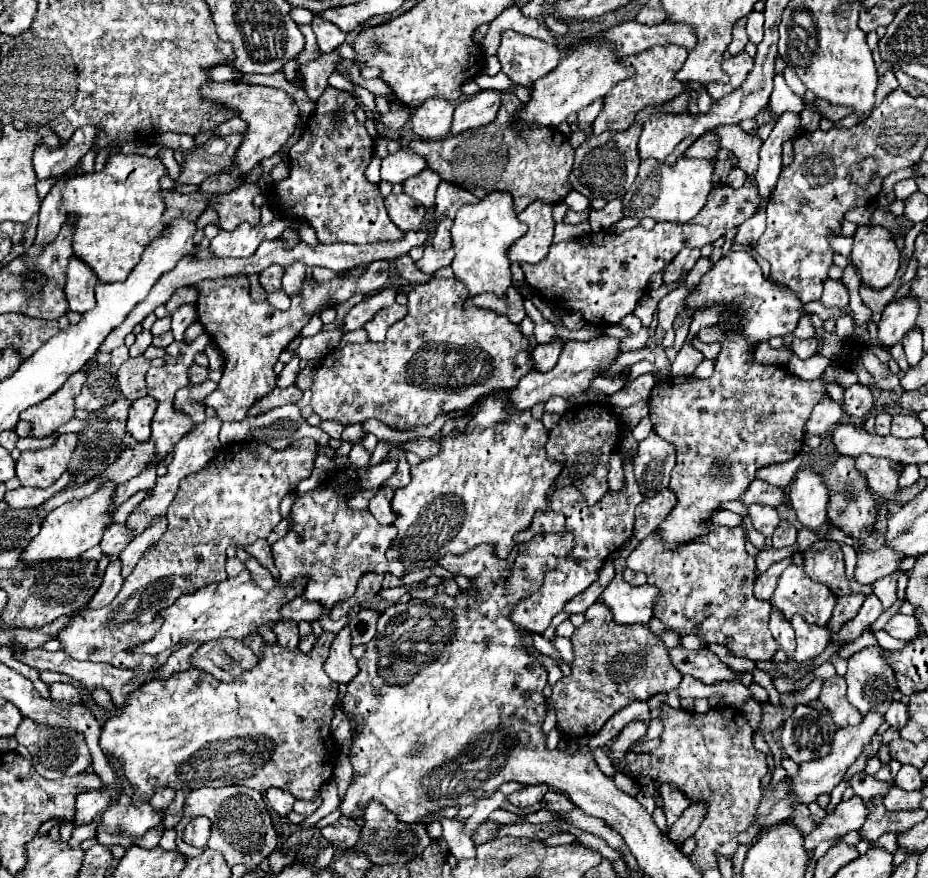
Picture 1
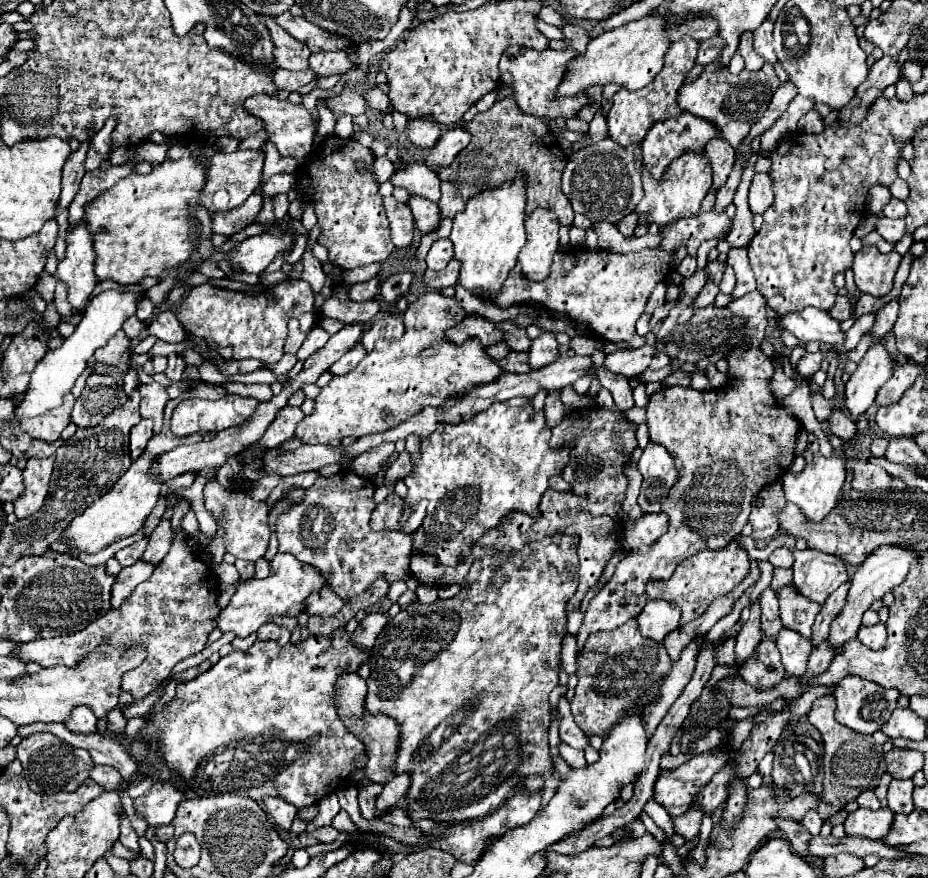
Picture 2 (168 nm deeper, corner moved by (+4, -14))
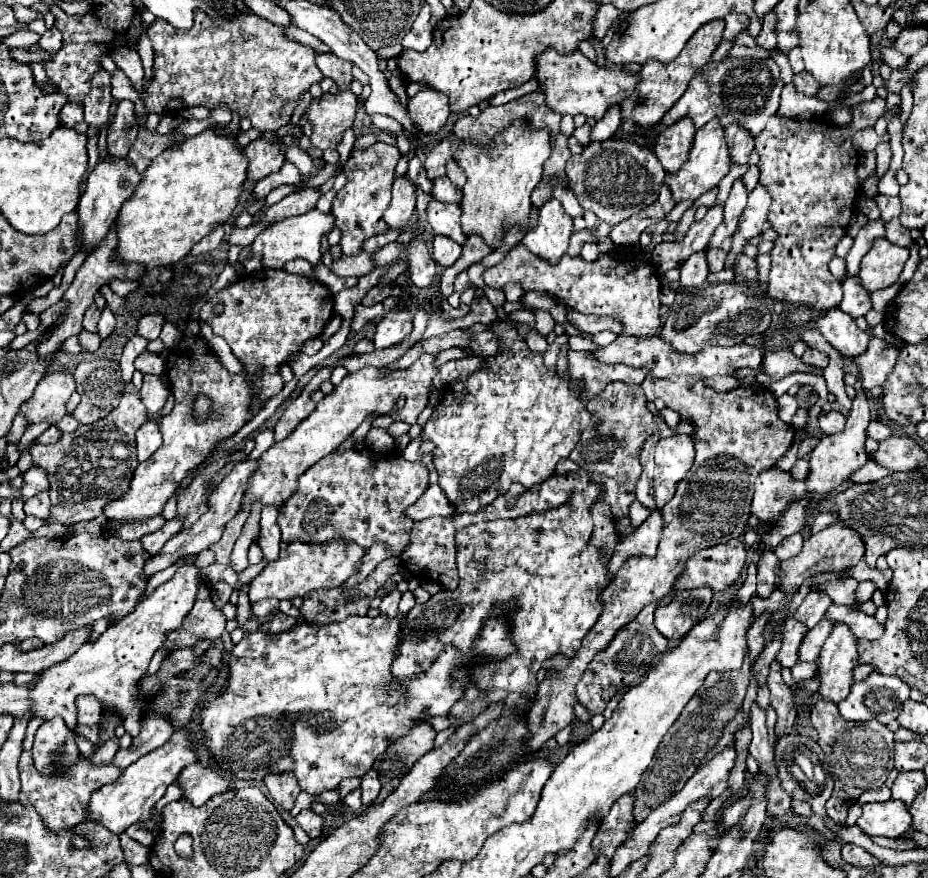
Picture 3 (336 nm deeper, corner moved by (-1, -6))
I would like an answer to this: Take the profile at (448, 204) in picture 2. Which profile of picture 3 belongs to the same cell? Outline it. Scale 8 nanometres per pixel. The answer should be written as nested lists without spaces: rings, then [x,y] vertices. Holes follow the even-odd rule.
[[[451,160],[451,162],[447,162],[447,178],[461,190],[463,186],[465,186],[465,182],[467,182],[467,178],[465,178],[465,172],[463,172],[463,168],[455,162],[455,160]]]

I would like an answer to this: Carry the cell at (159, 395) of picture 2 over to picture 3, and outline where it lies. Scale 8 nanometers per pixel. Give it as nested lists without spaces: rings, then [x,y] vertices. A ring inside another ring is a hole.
[[[145,374],[143,386],[139,390],[139,396],[141,396],[143,404],[147,406],[149,418],[155,420],[155,422],[159,422],[161,420],[161,410],[165,406],[167,396],[169,396],[169,390],[163,386],[161,378],[153,376],[153,374]]]

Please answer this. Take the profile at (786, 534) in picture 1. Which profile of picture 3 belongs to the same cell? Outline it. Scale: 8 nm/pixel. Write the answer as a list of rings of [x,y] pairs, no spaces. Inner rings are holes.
[[[791,534],[775,548],[775,554],[777,554],[779,560],[789,560],[789,558],[793,558],[801,552],[801,546],[803,546],[803,536],[801,534]]]

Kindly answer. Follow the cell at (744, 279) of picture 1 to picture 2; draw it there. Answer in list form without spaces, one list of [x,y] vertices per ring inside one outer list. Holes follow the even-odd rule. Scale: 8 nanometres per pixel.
[[[804,308],[794,314],[786,314],[778,320],[778,328],[790,330],[802,342],[826,342],[826,344],[844,344],[846,336],[840,330],[840,322],[834,320],[828,312],[816,308]]]

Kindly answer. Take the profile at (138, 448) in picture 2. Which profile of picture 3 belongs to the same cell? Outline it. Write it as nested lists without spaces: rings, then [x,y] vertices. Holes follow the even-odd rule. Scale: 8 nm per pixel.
[[[149,420],[145,422],[139,430],[137,430],[137,458],[139,462],[147,460],[159,446],[161,446],[161,432],[159,432],[159,424]]]

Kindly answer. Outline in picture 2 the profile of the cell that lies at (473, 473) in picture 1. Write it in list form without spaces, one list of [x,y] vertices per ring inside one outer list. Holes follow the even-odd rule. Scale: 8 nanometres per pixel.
[[[512,398],[512,400],[506,400],[506,402],[496,402],[492,404],[488,410],[484,412],[476,412],[470,420],[464,420],[460,424],[438,424],[438,428],[430,434],[430,438],[424,438],[424,442],[420,442],[420,450],[416,454],[412,454],[412,462],[414,462],[414,470],[412,474],[408,474],[404,478],[406,486],[408,486],[408,496],[406,496],[406,502],[408,506],[414,506],[416,502],[420,502],[422,498],[428,500],[428,514],[422,522],[422,526],[416,530],[414,534],[414,550],[420,550],[420,552],[428,552],[428,554],[436,554],[438,560],[444,564],[444,566],[456,566],[460,556],[462,554],[470,554],[470,548],[472,544],[484,534],[488,532],[490,528],[498,526],[504,516],[508,516],[512,510],[518,510],[518,512],[526,512],[526,514],[534,514],[538,504],[540,504],[540,498],[542,494],[548,490],[548,478],[554,476],[554,474],[560,474],[564,470],[564,466],[568,464],[568,456],[570,456],[570,446],[562,446],[558,450],[550,450],[548,446],[548,440],[552,436],[552,430],[546,428],[546,416],[544,416],[544,410],[540,412],[534,412],[532,404],[528,398]]]

